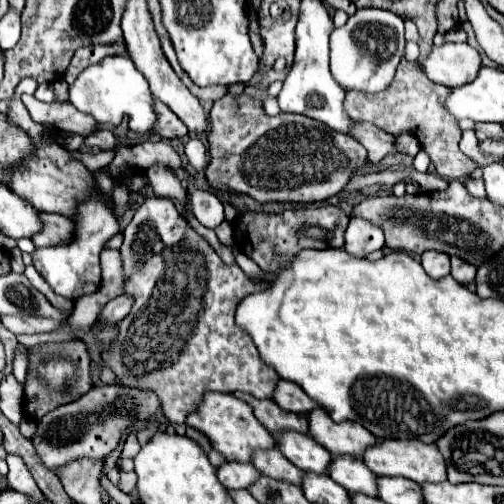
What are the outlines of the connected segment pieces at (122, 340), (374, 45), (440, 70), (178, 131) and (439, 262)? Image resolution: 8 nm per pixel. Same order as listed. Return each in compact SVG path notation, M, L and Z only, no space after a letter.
M147 198L125 228L125 242L121 246L125 268L125 292L135 296L135 306L127 318L119 322L119 336L111 350L103 354L111 364L117 380L125 386L139 386L141 390L155 390L161 398L163 414L171 424L183 424L185 418L199 408L205 392L247 392L255 398L271 398L281 380L273 366L265 364L253 346L251 336L235 324L237 304L255 292L267 290L267 282L253 284L251 278L235 264L227 266L215 250L187 224L177 212L171 198Z
M363 8L349 16L347 24L335 28L331 34L331 76L343 90L359 90L367 94L381 92L393 82L403 52L405 38L401 16L389 10Z
M443 44L433 48L423 62L423 72L437 84L459 88L477 78L481 56L469 44Z
M155 100L155 110L159 114L159 122L155 124L153 132L161 138L183 138L187 134L187 126L159 100Z
M429 250L427 254L421 254L421 264L431 278L443 278L443 276L449 276L449 272L451 272L449 256L443 252Z

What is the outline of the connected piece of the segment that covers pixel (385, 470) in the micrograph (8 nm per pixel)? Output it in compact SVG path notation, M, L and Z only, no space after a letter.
M385 440L379 442L373 448L367 448L363 454L363 460L371 472L377 476L403 476L409 480L415 480L419 484L423 482L443 482L447 480L447 468L445 460L435 444L423 444L419 440Z

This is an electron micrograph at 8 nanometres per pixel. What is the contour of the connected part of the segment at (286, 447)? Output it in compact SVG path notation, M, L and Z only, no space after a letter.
M279 434L277 448L285 458L289 458L297 468L315 474L327 474L331 464L331 454L309 434Z

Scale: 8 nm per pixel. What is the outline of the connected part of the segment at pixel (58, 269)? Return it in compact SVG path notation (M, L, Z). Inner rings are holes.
M89 200L79 204L79 214L73 218L75 222L75 240L67 246L53 248L37 248L33 252L33 266L37 272L49 282L49 286L61 294L63 298L77 300L89 292L97 292L101 286L101 266L99 254L109 238L119 232L117 218L111 208L103 206L99 200Z

